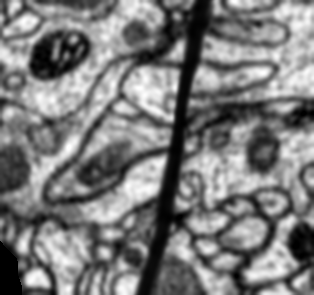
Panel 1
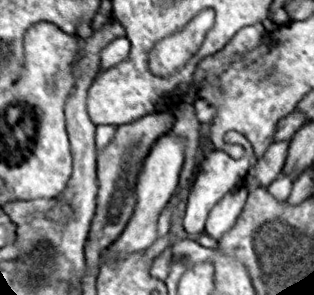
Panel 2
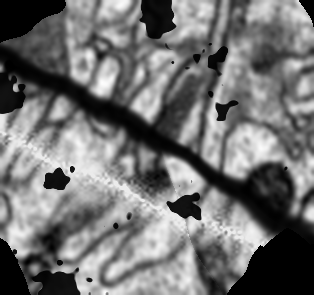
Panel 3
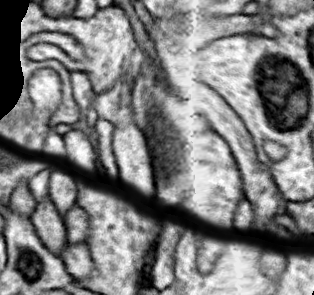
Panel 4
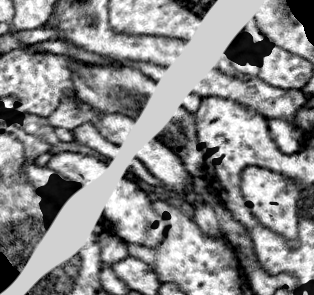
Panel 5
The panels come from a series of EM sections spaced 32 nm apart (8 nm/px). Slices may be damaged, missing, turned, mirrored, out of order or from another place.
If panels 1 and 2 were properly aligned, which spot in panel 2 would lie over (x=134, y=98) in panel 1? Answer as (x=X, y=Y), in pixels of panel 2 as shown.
(x=105, y=118)

